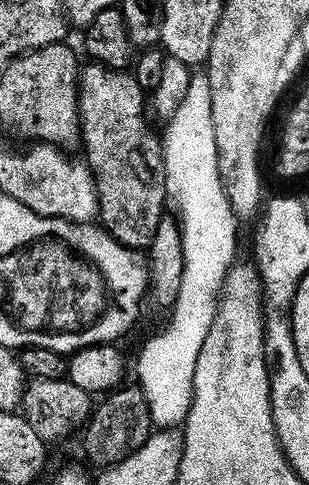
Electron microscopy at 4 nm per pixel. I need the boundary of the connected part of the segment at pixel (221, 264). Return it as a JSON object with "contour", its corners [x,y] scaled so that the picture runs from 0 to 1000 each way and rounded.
{"contour":[[[644,144],[615,155],[592,206],[534,256],[534,272],[521,276],[534,400],[550,414],[573,419],[570,443],[592,499],[592,573],[573,621],[544,645],[547,670],[524,680],[521,693],[489,695],[443,734],[437,781],[469,812],[492,872],[511,885],[595,876],[625,827],[631,746],[702,645],[715,590],[761,536],[761,447],[706,351],[706,303],[696,301],[693,252],[683,247],[683,181],[667,146]]]}

